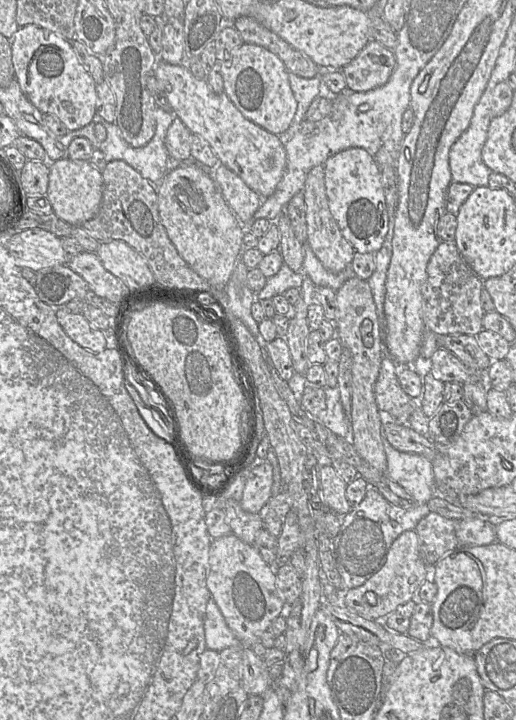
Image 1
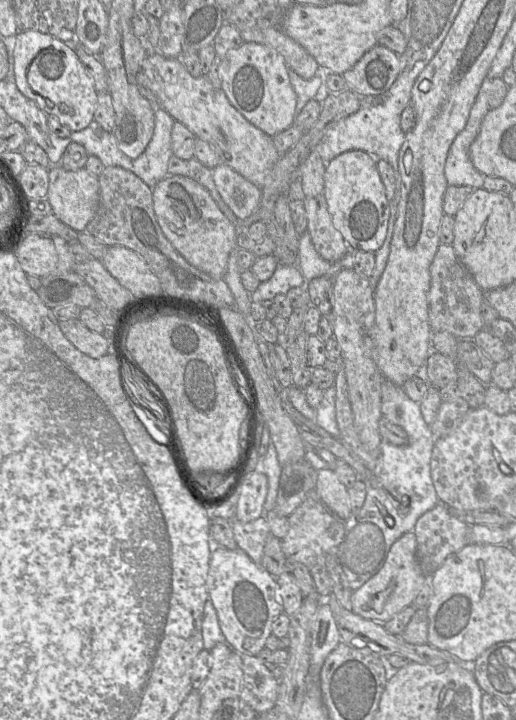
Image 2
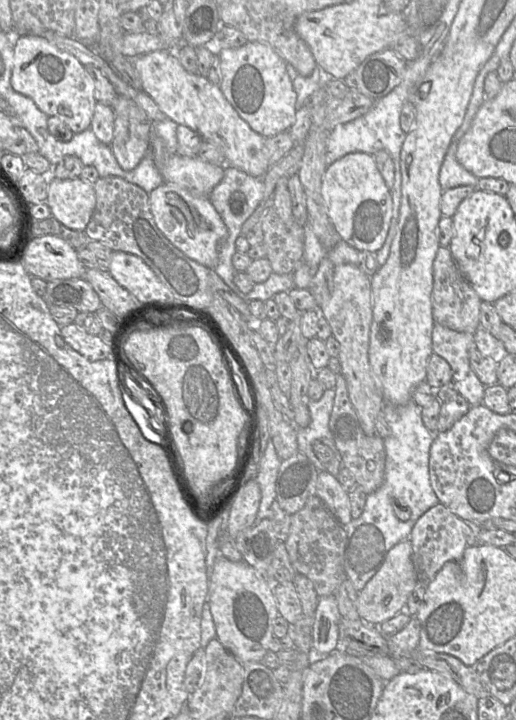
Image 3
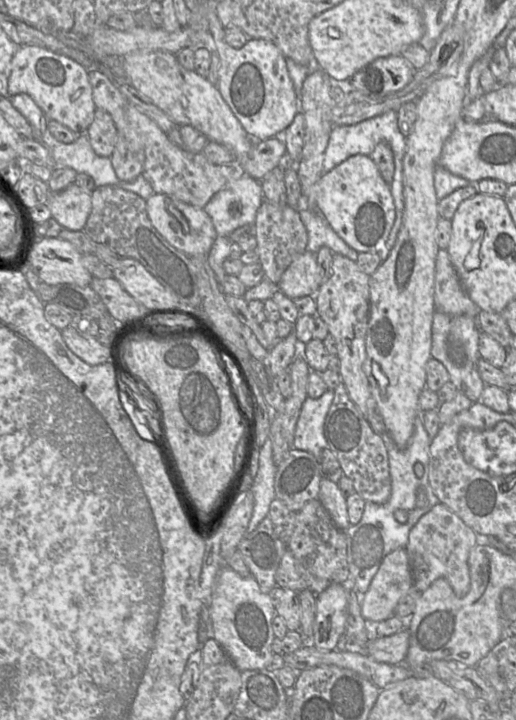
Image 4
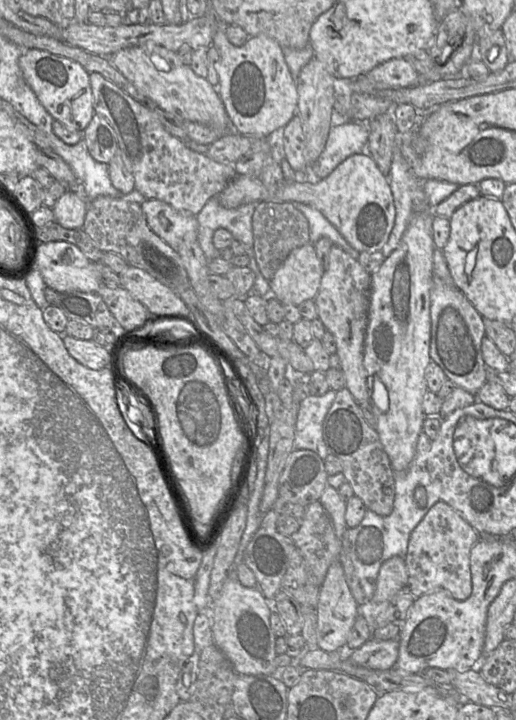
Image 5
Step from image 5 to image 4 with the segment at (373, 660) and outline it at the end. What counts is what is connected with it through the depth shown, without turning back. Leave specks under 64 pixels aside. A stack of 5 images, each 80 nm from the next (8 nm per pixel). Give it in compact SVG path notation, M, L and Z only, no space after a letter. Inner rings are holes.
M402 629L390 636L374 638L367 643L367 655L381 663L404 663L409 648L409 636L409 630Z

